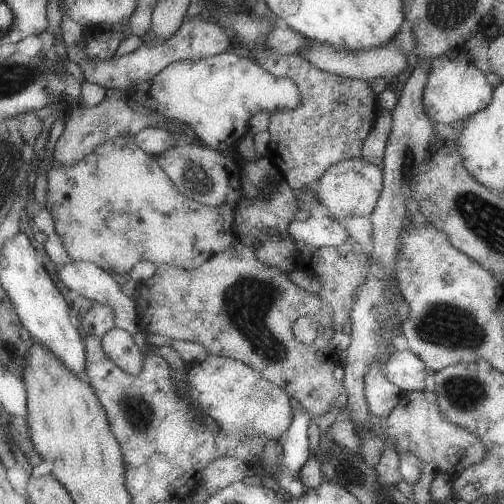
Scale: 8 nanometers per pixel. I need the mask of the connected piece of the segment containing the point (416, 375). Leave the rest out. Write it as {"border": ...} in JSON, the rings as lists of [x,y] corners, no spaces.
{"border":[[[411,349],[395,351],[385,359],[385,376],[404,392],[427,390],[429,367]]]}

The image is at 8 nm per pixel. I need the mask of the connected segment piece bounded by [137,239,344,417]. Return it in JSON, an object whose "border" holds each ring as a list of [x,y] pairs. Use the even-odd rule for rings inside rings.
{"border":[[[237,239],[227,250],[213,255],[205,264],[191,270],[160,264],[149,280],[139,284],[138,292],[140,296],[137,298],[137,308],[141,324],[145,328],[142,335],[161,334],[173,340],[193,341],[203,344],[209,355],[231,357],[244,362],[256,372],[264,373],[269,382],[286,390],[313,417],[327,414],[329,410],[337,410],[335,399],[341,394],[344,382],[333,377],[338,360],[334,348],[326,343],[326,339],[331,339],[334,332],[329,304],[320,295],[295,284],[290,275],[280,268],[261,262],[254,247],[248,247]],[[304,316],[311,316],[320,323],[325,323],[328,326],[326,337],[312,345],[299,342],[295,338],[293,326],[295,321]]]}

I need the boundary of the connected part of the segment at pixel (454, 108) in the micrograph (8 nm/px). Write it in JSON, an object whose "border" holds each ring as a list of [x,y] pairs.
{"border":[[[457,46],[443,57],[430,60],[430,76],[424,89],[424,106],[431,121],[451,126],[465,125],[471,118],[487,109],[494,98],[494,90],[487,82],[487,76],[475,66],[475,60],[465,50]]]}

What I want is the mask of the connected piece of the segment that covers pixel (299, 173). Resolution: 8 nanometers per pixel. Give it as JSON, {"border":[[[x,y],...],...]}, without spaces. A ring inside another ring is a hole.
{"border":[[[261,48],[254,52],[253,57],[271,74],[291,78],[297,84],[303,100],[295,110],[272,112],[268,126],[271,133],[269,157],[282,170],[293,190],[314,187],[327,170],[338,162],[362,158],[363,146],[366,144],[371,130],[374,129],[374,123],[380,112],[377,95],[369,81],[351,79],[320,70],[301,54],[288,55],[273,52],[271,48],[265,48],[265,50]]]}

